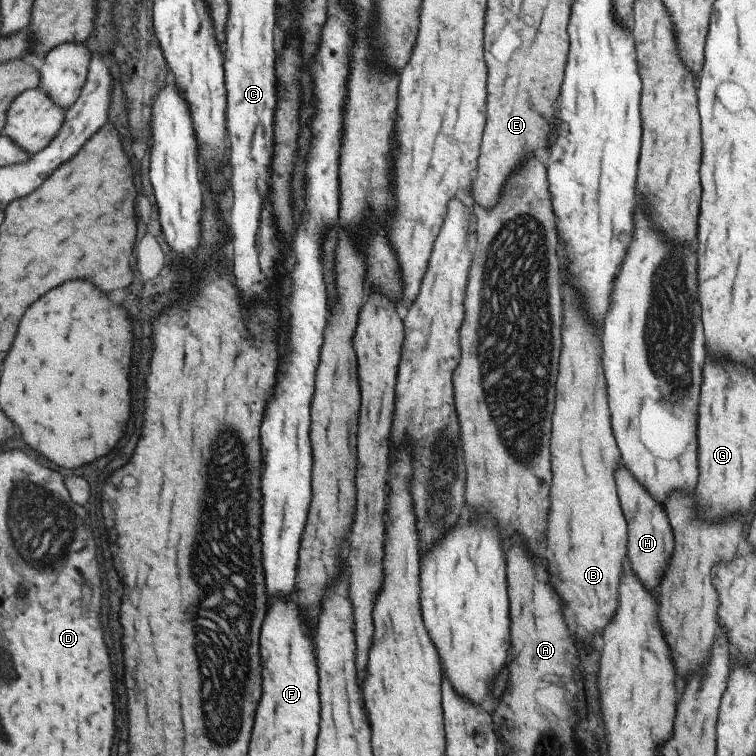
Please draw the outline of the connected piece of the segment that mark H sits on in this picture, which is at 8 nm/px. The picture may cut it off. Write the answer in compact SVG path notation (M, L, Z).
M619 466L615 470L615 486L621 502L621 510L627 522L627 556L631 562L631 568L641 578L643 586L651 590L657 584L657 574L663 570L667 562L667 554L671 554L671 530L667 530L667 518L659 502L655 502L649 492L631 476L631 472L625 466Z

